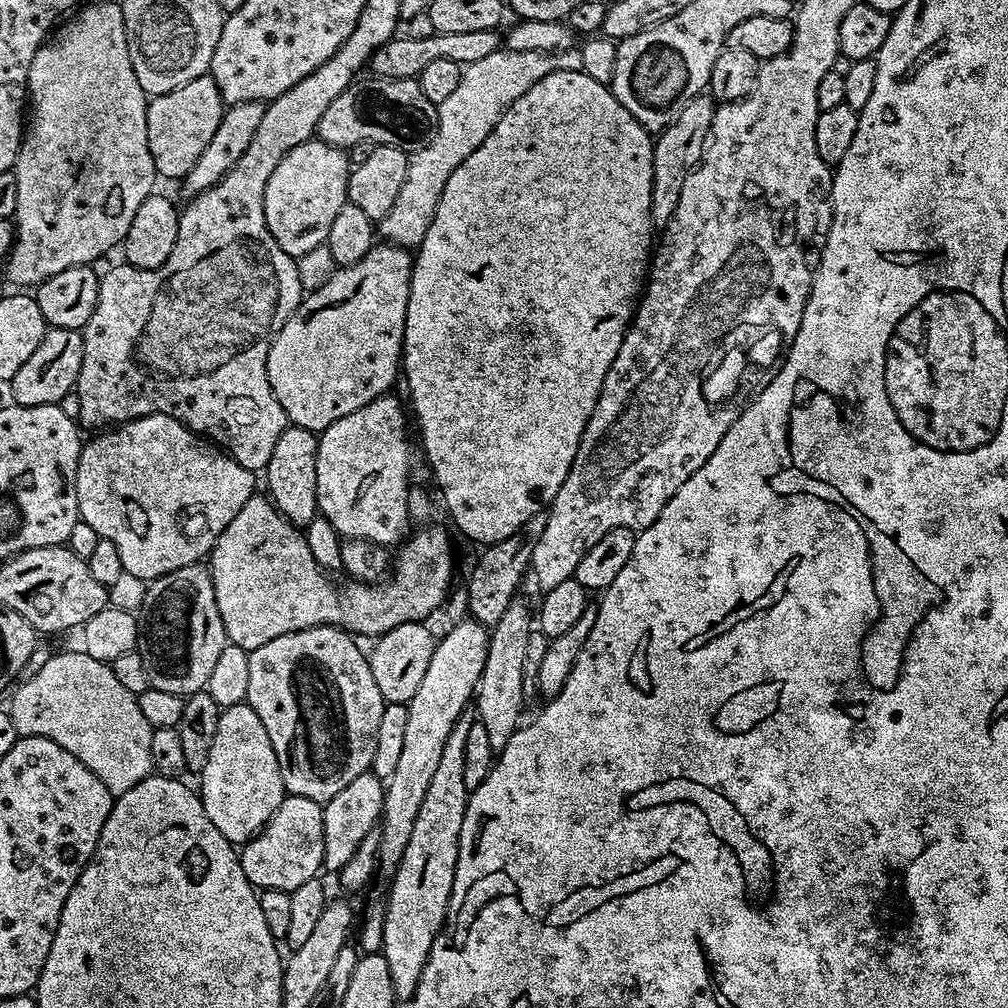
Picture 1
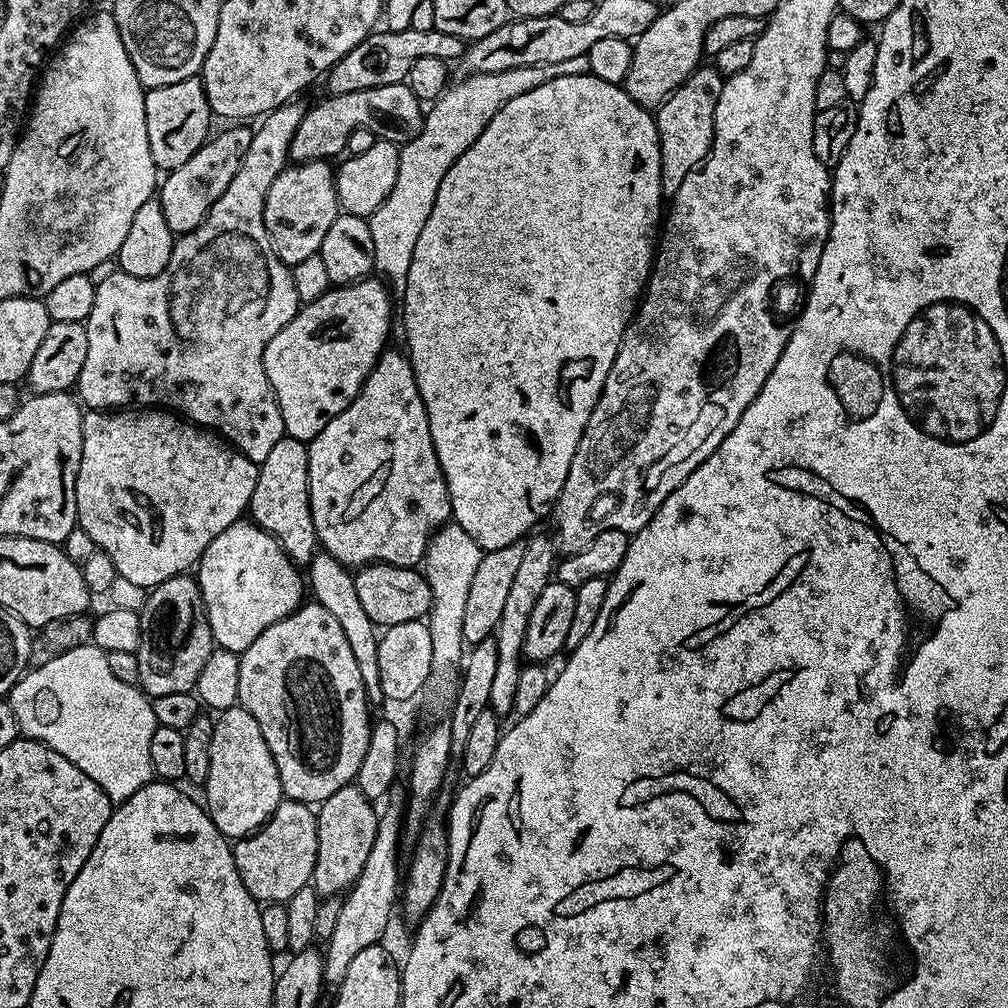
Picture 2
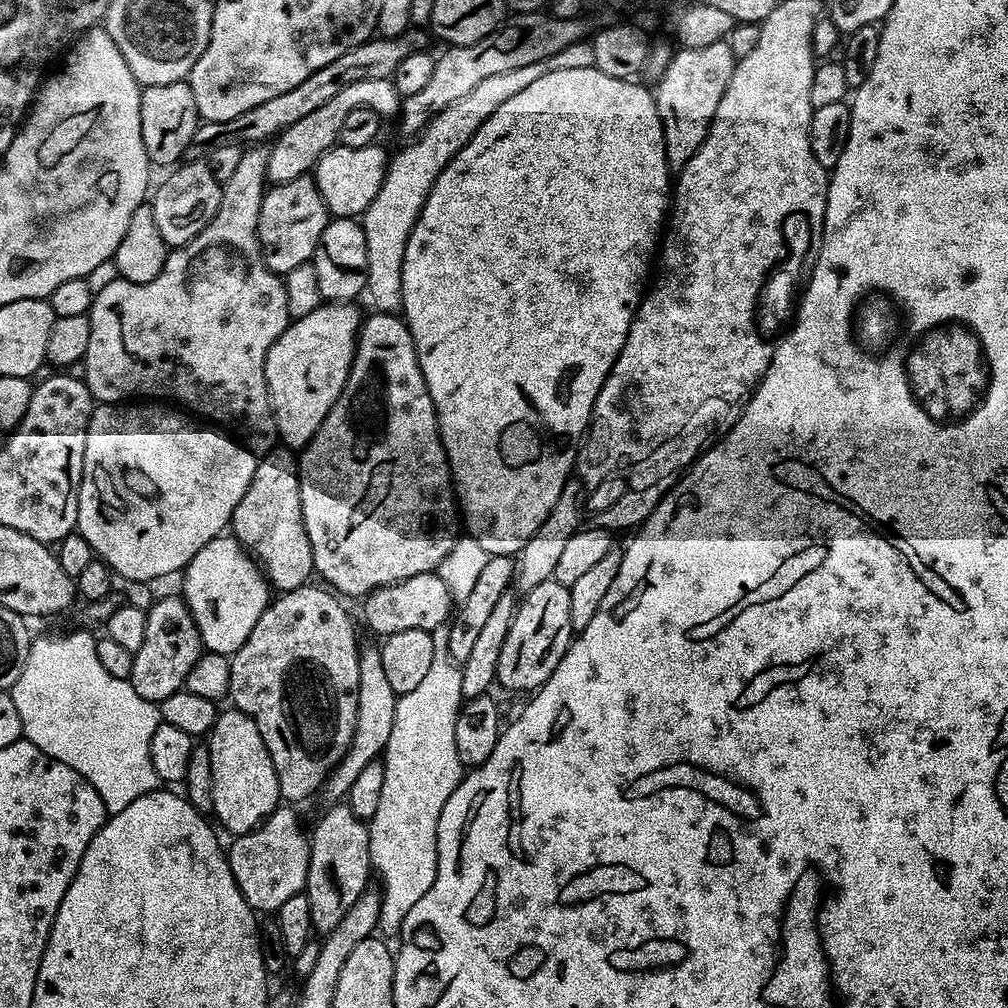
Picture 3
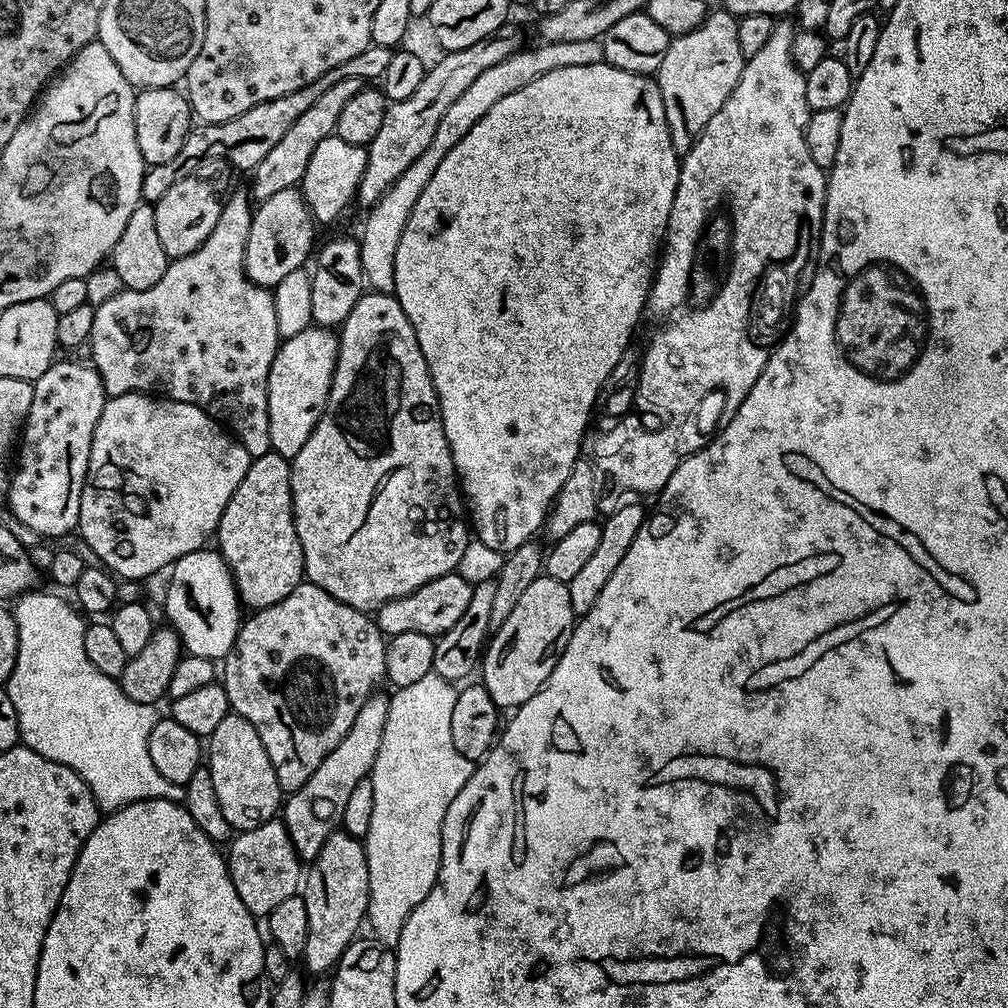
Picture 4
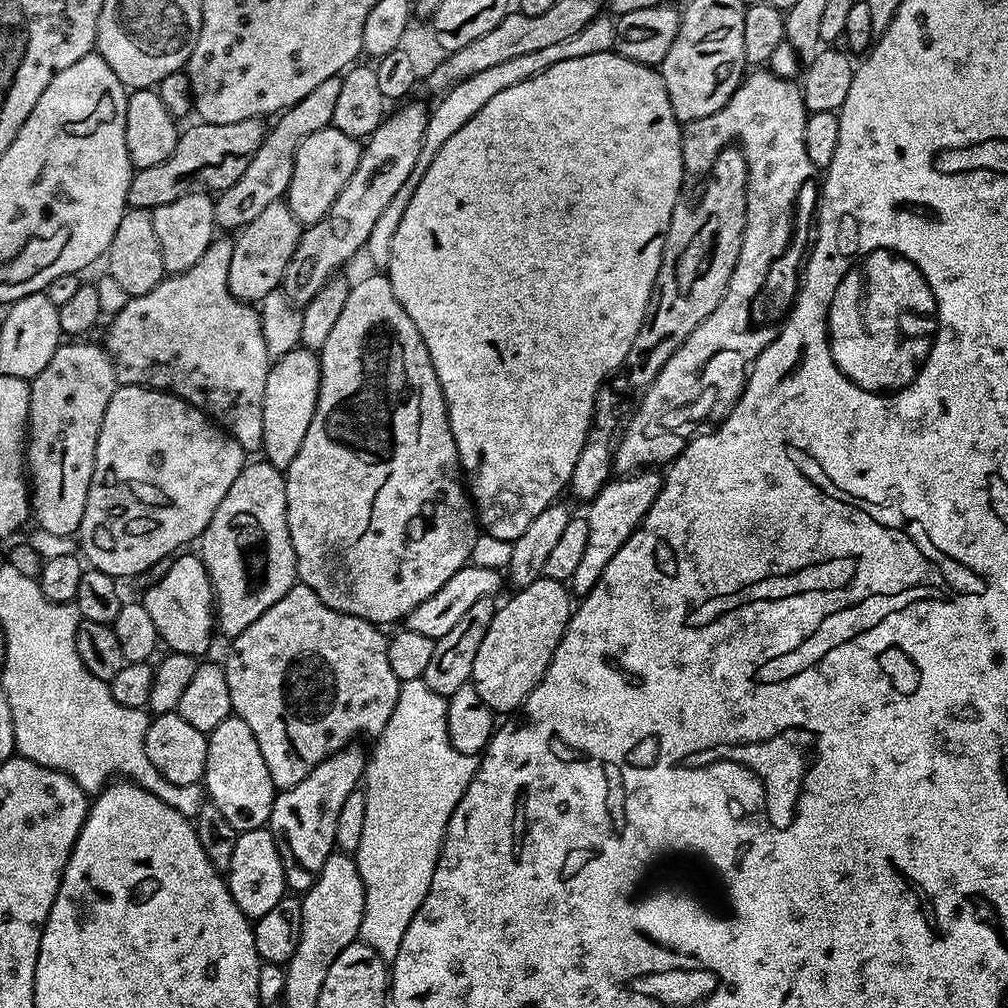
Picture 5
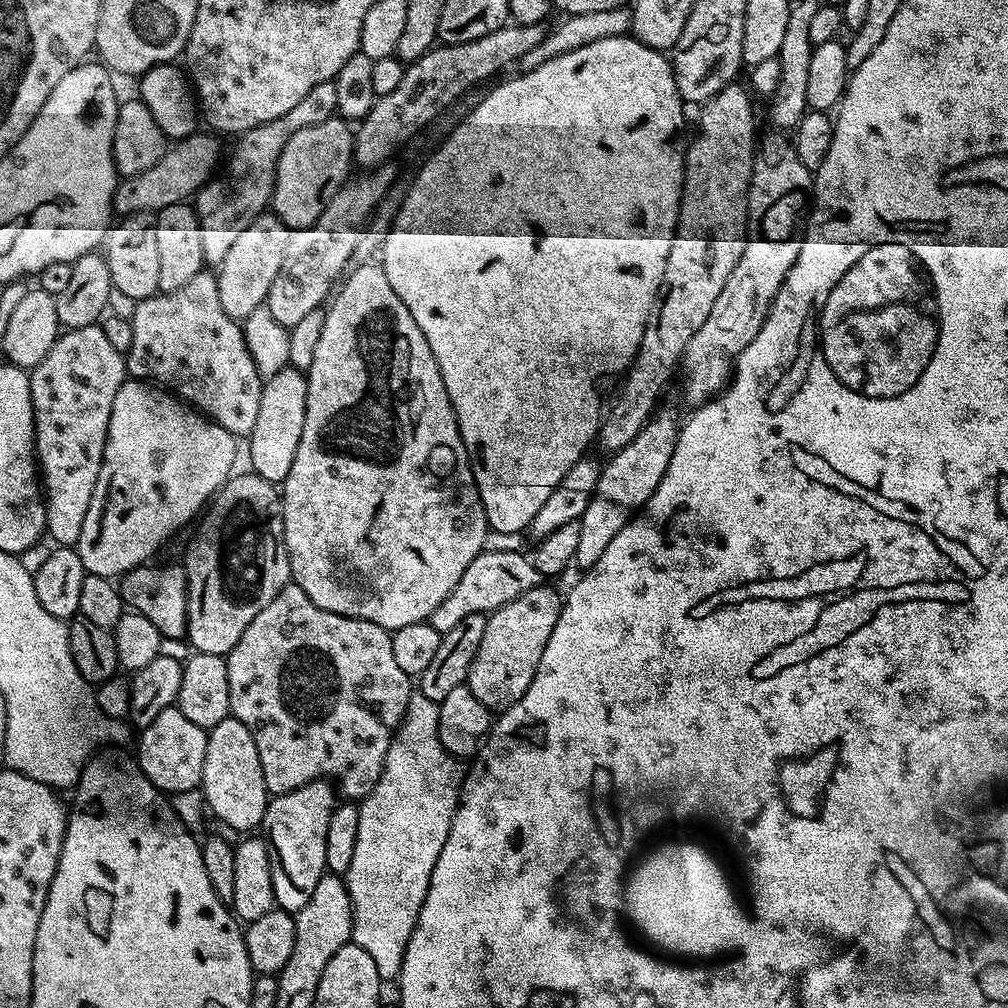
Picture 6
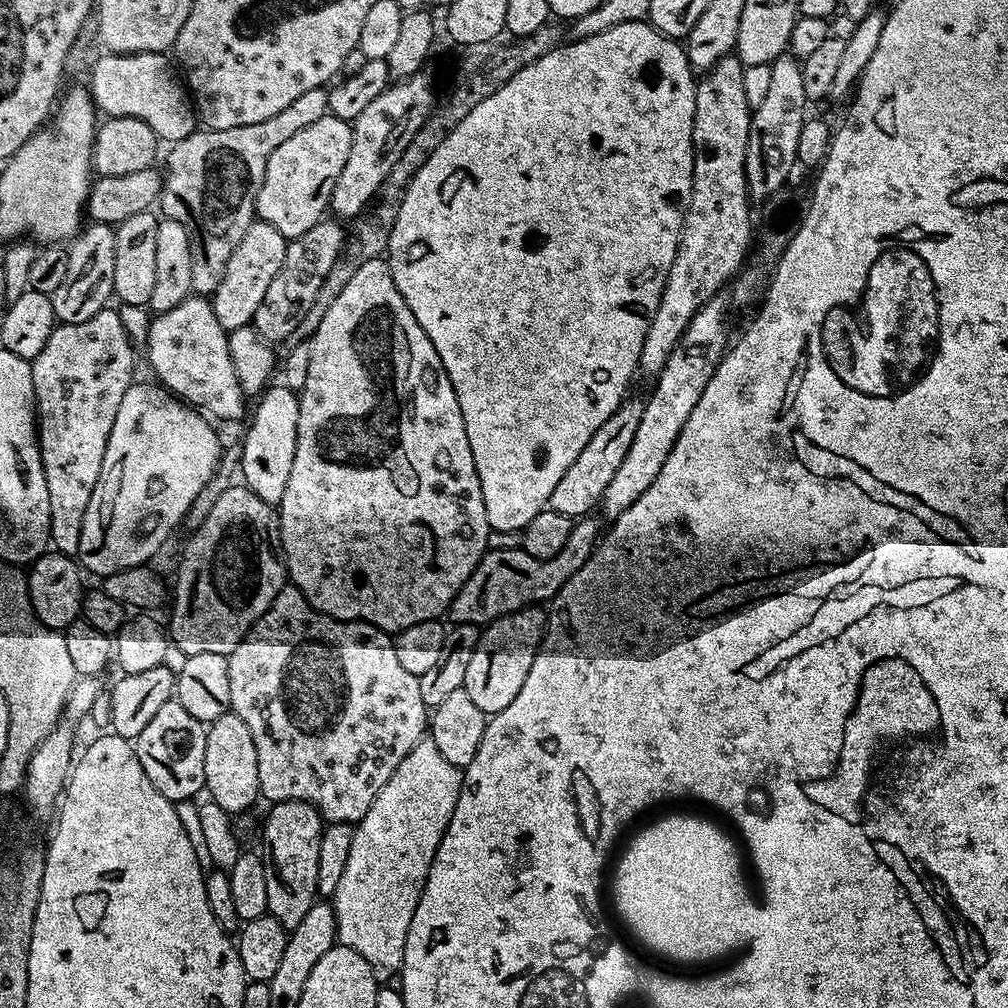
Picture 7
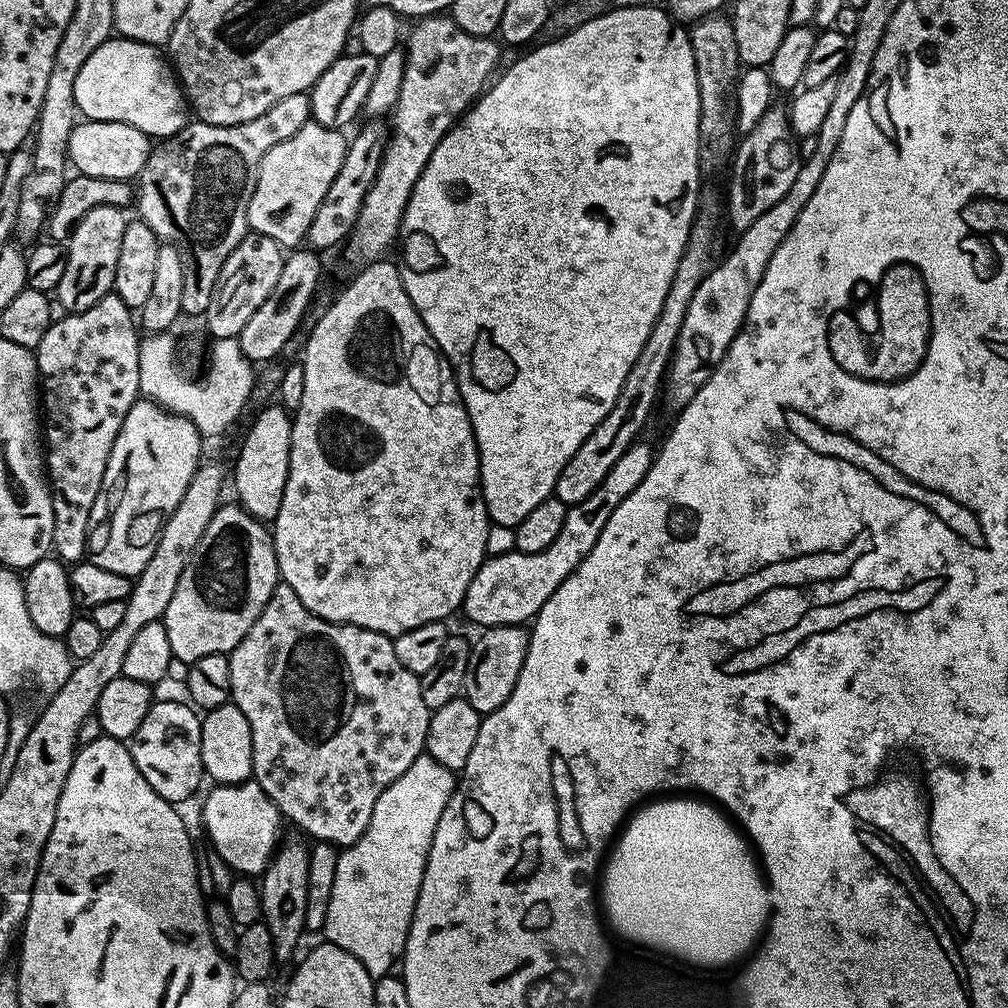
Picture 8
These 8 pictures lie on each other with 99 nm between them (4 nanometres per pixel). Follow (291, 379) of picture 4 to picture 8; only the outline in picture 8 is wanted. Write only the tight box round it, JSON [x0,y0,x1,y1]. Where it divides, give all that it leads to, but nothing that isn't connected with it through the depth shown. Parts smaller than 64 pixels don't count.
[236,406,292,522]

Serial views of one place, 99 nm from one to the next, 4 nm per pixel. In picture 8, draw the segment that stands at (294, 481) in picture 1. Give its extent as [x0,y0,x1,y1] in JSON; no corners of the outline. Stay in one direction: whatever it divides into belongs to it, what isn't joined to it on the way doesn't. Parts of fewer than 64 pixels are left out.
[162,503,281,666]

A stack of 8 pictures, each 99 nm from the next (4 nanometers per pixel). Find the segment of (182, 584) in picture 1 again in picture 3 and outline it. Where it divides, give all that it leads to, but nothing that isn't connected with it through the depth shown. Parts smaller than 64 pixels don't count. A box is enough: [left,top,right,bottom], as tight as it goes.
[130,595,202,702]

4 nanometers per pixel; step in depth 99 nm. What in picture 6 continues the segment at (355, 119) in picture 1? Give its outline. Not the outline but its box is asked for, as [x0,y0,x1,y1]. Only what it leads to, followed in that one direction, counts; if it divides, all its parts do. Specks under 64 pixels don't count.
[194,80,337,266]

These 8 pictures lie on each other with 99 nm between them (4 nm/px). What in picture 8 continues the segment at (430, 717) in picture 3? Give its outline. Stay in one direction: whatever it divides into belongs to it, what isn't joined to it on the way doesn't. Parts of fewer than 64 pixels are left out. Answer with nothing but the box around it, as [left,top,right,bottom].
[322,754,457,978]

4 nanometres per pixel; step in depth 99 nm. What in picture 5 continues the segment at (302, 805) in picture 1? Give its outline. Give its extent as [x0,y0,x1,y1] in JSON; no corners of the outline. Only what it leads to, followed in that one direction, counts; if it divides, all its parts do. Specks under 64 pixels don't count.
[226,827,288,918]

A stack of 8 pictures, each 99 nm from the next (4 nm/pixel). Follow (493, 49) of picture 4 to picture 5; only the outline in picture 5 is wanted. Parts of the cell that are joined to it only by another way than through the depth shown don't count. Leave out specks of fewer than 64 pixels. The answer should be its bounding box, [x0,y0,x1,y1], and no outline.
[282,102,429,306]

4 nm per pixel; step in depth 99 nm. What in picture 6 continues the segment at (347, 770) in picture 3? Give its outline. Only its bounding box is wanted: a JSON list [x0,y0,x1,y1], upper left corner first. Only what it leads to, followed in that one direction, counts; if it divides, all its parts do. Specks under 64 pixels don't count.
[262,779,337,912]

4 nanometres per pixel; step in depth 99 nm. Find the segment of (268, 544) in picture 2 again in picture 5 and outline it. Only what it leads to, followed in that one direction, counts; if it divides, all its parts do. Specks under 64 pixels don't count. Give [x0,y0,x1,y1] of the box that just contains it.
[142,555,214,658]

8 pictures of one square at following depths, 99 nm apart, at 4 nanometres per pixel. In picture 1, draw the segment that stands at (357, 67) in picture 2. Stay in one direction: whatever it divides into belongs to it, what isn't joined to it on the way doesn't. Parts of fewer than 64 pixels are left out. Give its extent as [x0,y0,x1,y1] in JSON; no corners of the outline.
[370,30,502,80]

